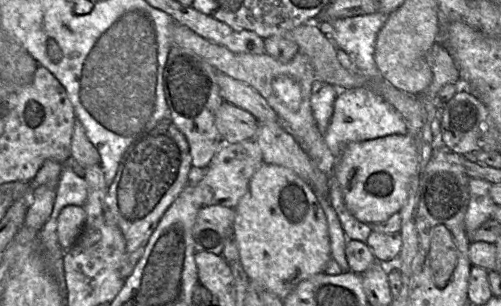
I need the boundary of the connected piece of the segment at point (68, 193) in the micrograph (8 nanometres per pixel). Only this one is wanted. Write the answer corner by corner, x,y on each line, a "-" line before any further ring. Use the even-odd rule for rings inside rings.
63,165
61,175
57,182
56,198
53,209
59,209
58,216
61,210
68,205
83,206
86,202
88,194
87,183
84,178
76,175
70,165

